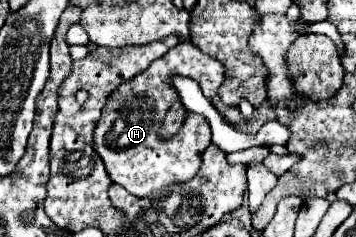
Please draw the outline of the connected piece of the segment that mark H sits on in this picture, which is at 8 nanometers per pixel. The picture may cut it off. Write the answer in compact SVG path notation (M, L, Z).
M191 42L179 44L151 62L147 70L119 84L119 88L115 88L115 92L111 92L107 98L107 106L103 108L95 128L93 144L103 158L111 180L139 198L191 180L201 166L203 150L211 144L209 122L205 116L195 112L187 112L179 134L169 138L159 136L159 126L163 124L167 110L179 100L179 94L171 84L173 76L191 76L191 80L195 80L205 92L205 98L213 100L225 80L225 66L217 58L199 52L199 48L195 48Z

